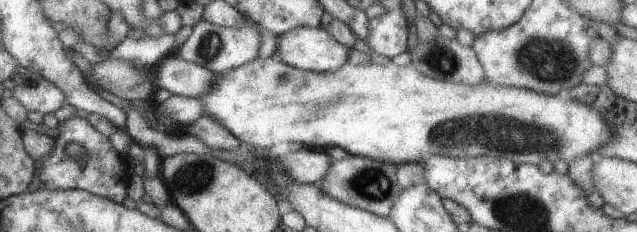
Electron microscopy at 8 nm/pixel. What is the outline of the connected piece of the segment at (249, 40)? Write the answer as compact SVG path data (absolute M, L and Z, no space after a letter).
M202 19L198 24L195 24L191 36L181 47L177 48L174 54L185 61L200 65L210 72L221 73L255 60L259 56L261 43L260 33L251 21L242 25L241 29L237 29L210 24Z

